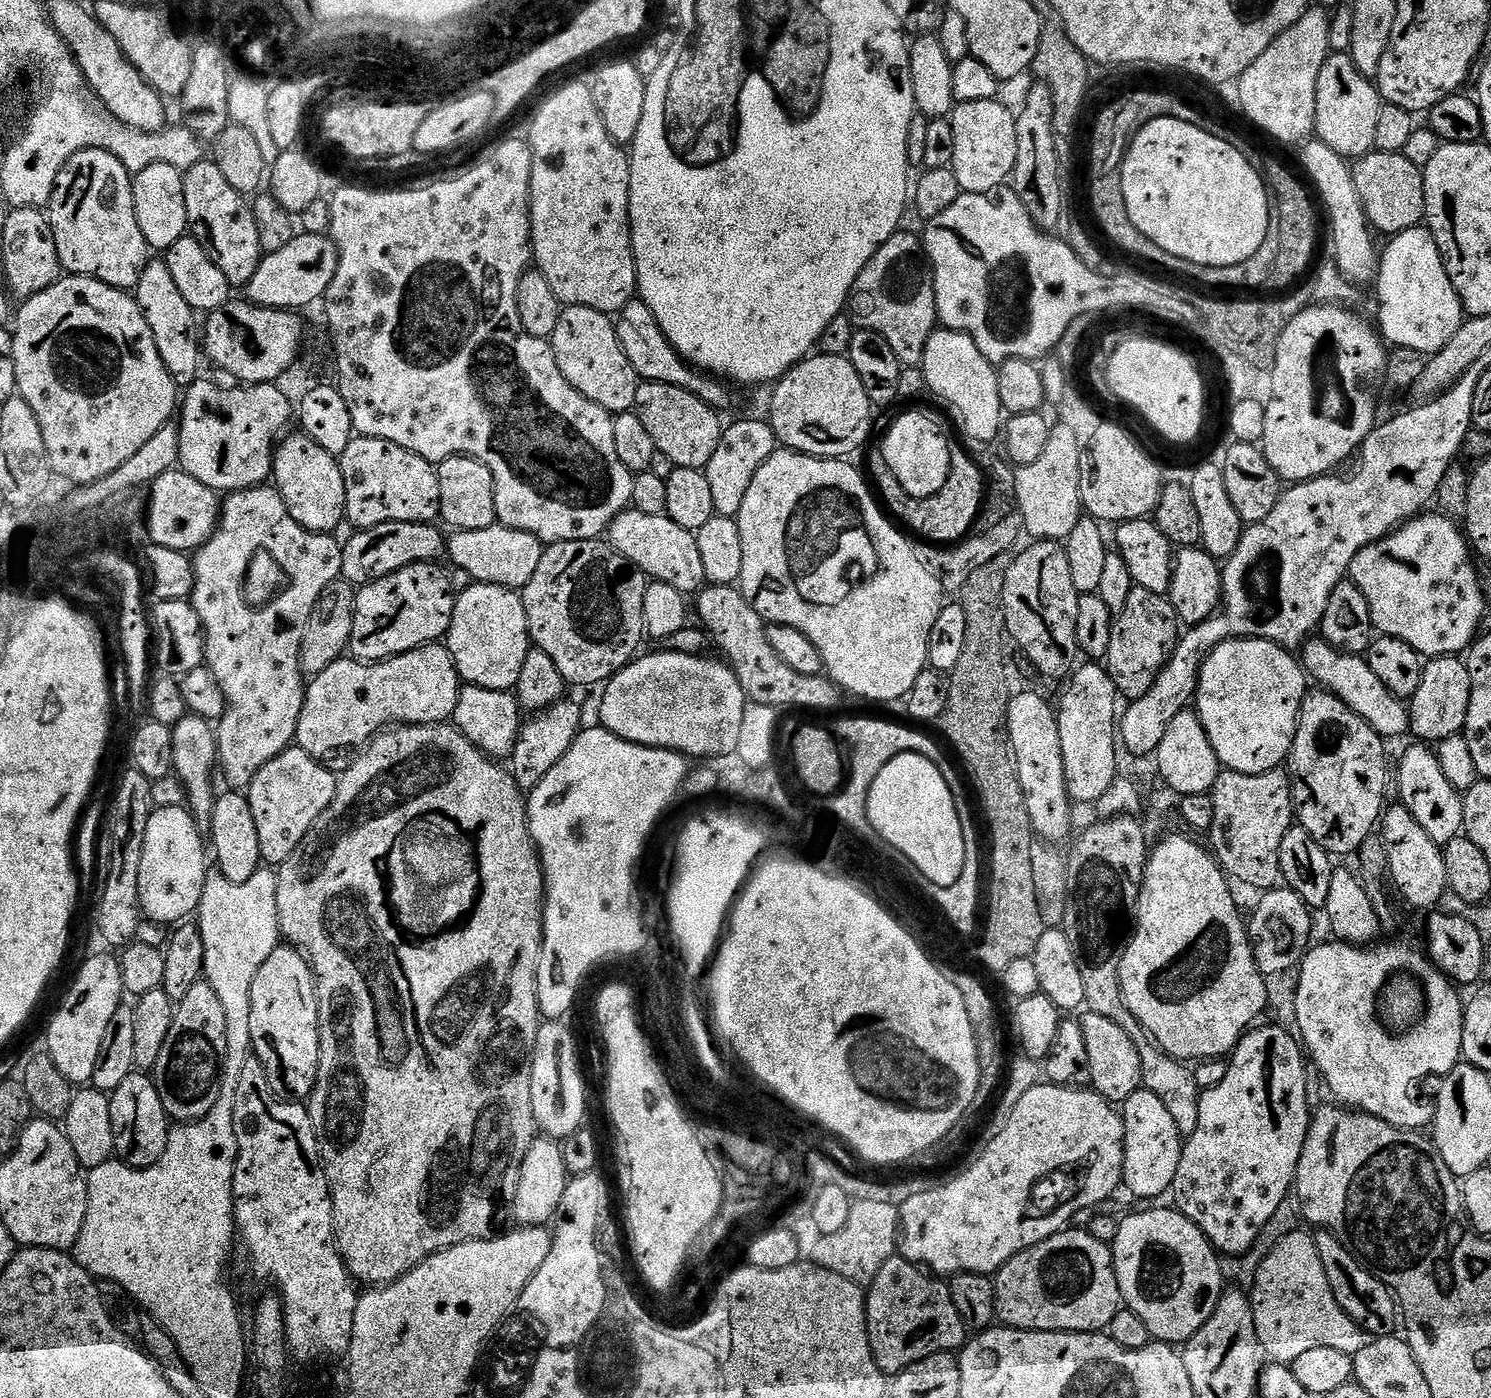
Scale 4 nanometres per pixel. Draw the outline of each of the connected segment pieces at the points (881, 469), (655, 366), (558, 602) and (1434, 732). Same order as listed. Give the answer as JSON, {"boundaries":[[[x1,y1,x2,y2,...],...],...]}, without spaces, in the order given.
{"boundaries":[[[958,442,952,444,950,474,946,478,946,486,942,486,942,490,938,490,938,494,934,494,930,498,914,498,910,494,906,494,906,490,902,490,902,486,886,466,883,451,868,452,866,456,866,472,883,507,909,533,917,532,921,536,919,538,921,541,931,542,936,546,951,546,965,539,975,529,976,519,983,506,986,475,980,468,977,457,972,452,968,453,969,449,963,443,960,444]],[[633,298,618,313,614,323,618,334,618,342,622,346,626,358,630,358,630,366,634,366,637,377,641,381,684,388,687,392,702,398,702,402,706,402,710,407,717,410,725,410,724,408,731,406,731,390,733,391,733,389,723,379,693,368,683,356,679,356,674,350,674,346,666,338,666,334,662,334,662,326,658,326,658,318,654,318,650,306,646,306,643,300]],[[603,539,549,544,542,554,542,562,538,562,538,570,534,570,534,578,530,578,528,585,522,589,528,639,553,660,554,666,558,666,558,674,562,674,569,685,603,685,632,663,641,651,640,643,646,640,644,595,649,583,649,577,644,575,643,570,634,566,630,558,615,552,612,545]],[[1433,656,1424,665,1422,682,1408,704,1408,723,1411,735,1420,742,1439,742,1451,736,1461,735,1466,722,1466,710,1470,710,1470,670,1460,656]]]}

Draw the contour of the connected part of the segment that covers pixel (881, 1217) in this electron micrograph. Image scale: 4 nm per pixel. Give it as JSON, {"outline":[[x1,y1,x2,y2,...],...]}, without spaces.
{"outline":[[857,1199,850,1210,850,1218,838,1234,817,1235,812,1244,811,1263,818,1265,822,1270,830,1270,830,1274,842,1274,850,1282,867,1286,882,1270,882,1266,892,1256,897,1255,898,1241,901,1239,902,1229,900,1226,900,1209,890,1202,870,1202,869,1200]]}

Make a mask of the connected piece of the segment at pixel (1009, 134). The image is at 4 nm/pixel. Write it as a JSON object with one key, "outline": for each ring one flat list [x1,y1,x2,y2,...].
{"outline":[[995,99,957,103,950,113,954,126,954,158,950,165,954,178,958,178,961,193,992,194,1011,177,1018,158,1018,130,1016,118]]}

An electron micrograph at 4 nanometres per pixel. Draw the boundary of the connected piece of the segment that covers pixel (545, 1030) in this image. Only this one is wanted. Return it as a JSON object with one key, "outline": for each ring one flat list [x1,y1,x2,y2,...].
{"outline":[[543,1021,531,1059,530,1096,537,1129,549,1139,562,1142,583,1127,586,1088,578,1064,576,1042,563,1021]]}

